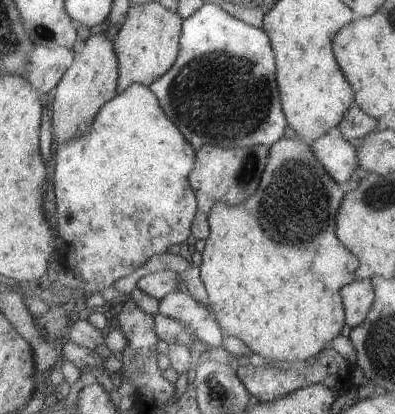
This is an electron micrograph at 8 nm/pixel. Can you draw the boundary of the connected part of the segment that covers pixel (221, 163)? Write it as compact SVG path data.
M205 145L197 151L196 167L190 175L190 181L198 200L198 211L193 221L192 235L197 240L206 241L210 235L210 212L217 202L230 205L244 203L253 196L260 187L260 182L268 166L269 146L257 145L256 147L223 147Z

